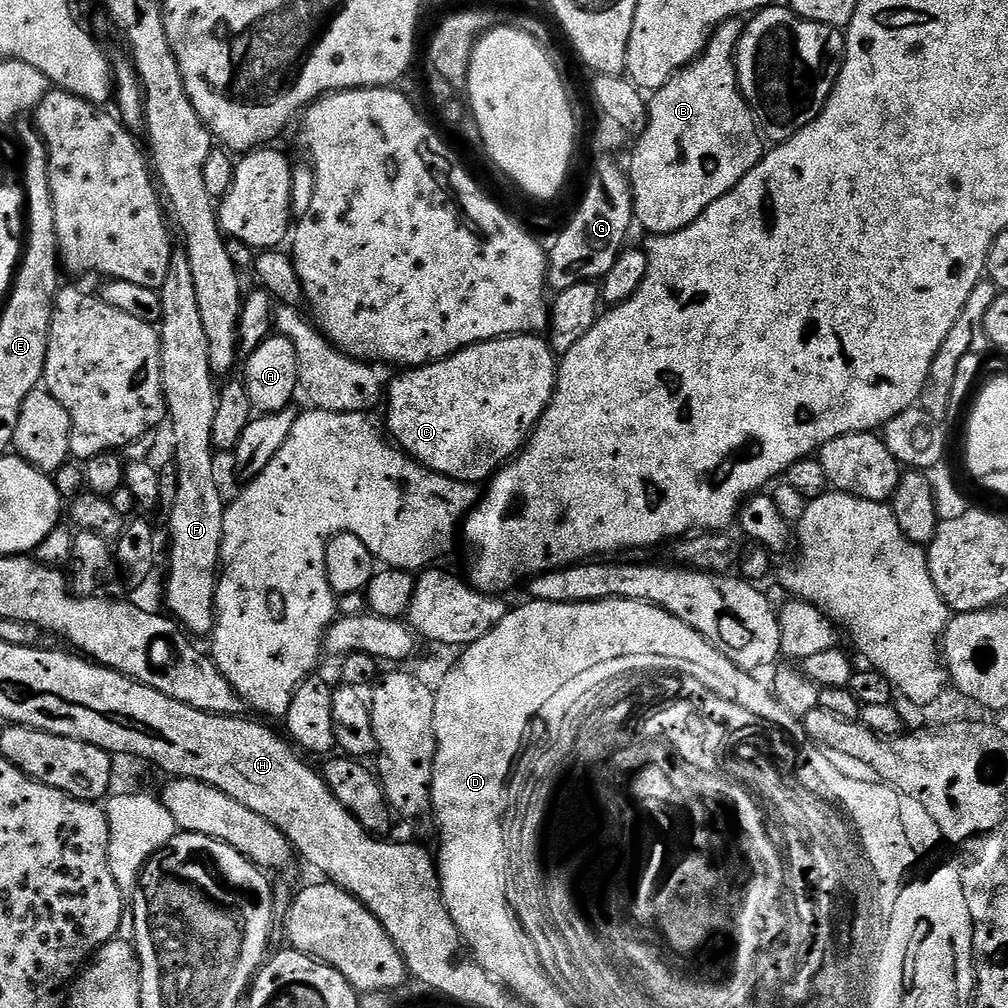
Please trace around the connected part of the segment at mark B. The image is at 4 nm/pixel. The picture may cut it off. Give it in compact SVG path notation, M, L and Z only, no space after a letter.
M737 18L719 24L704 51L681 68L659 88L648 104L648 125L635 141L632 161L627 161L628 181L632 184L632 211L637 225L651 235L674 234L690 226L718 198L722 198L756 163L764 159L765 141L752 114L752 109L744 101L740 91L740 80L736 76L736 48L744 33L745 21Z

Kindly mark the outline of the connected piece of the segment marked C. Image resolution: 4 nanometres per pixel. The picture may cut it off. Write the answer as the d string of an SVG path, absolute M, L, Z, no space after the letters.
M521 334L518 336L503 336L501 340L487 340L481 344L475 344L469 348L463 348L461 352L455 352L453 356L447 356L445 360L439 360L433 364L422 364L409 367L396 381L392 380L386 389L386 406L388 404L388 428L392 431L391 439L413 460L429 468L431 472L437 472L443 476L449 476L455 480L461 480L467 484L477 486L491 481L492 477L513 459L527 444L536 424L544 416L545 410L552 402L552 395L556 393L556 377L558 375L558 357L552 351L552 345L547 339L536 334Z

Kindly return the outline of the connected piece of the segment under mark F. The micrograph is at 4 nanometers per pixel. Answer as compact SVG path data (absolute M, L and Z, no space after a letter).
M173 251L170 270L166 274L166 282L162 282L158 290L158 299L164 407L177 446L174 461L176 501L167 513L172 549L168 552L168 585L164 588L164 600L168 603L167 611L185 633L208 638L216 627L216 585L222 564L220 551L224 541L226 499L220 493L220 484L216 481L216 460L212 457L218 384L210 366L210 346L206 342L206 330L202 330L198 293L194 290L187 252Z

